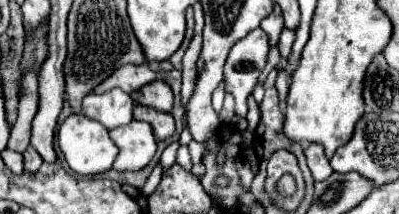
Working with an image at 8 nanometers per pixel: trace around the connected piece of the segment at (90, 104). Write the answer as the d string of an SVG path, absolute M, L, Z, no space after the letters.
M114 88L106 94L88 94L82 102L82 114L98 120L108 130L132 122L132 110L134 100L120 88Z

